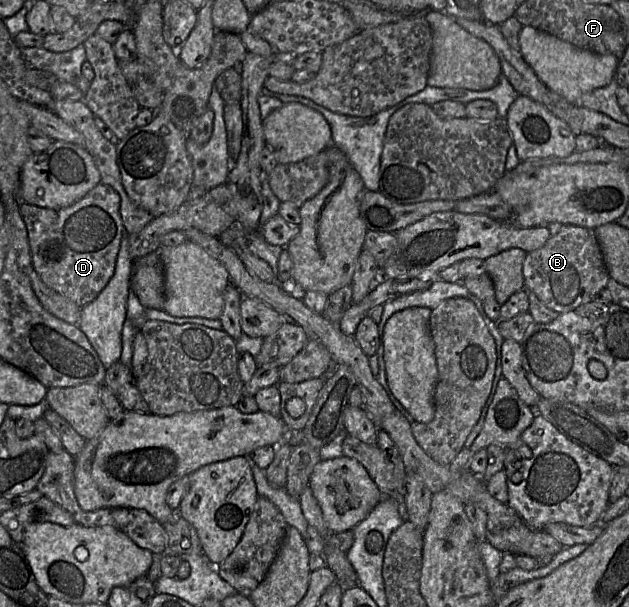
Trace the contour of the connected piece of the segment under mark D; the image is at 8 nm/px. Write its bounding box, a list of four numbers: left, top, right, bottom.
[20,183,125,308]

